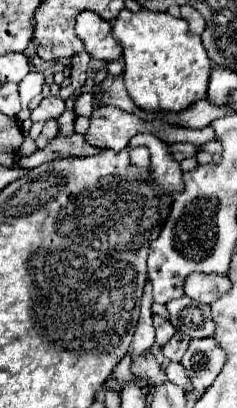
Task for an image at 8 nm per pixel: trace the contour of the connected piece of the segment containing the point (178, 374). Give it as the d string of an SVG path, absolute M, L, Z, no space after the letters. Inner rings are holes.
M171 362L171 364L167 366L167 378L169 378L173 384L181 386L183 390L189 390L189 386L191 386L191 382L189 382L189 376L185 374L185 368L183 368L181 364L175 364L175 362Z

